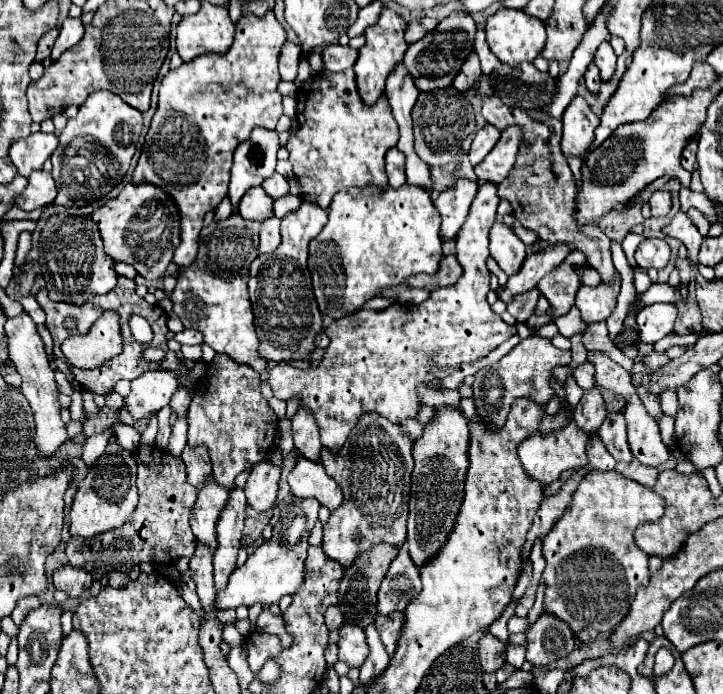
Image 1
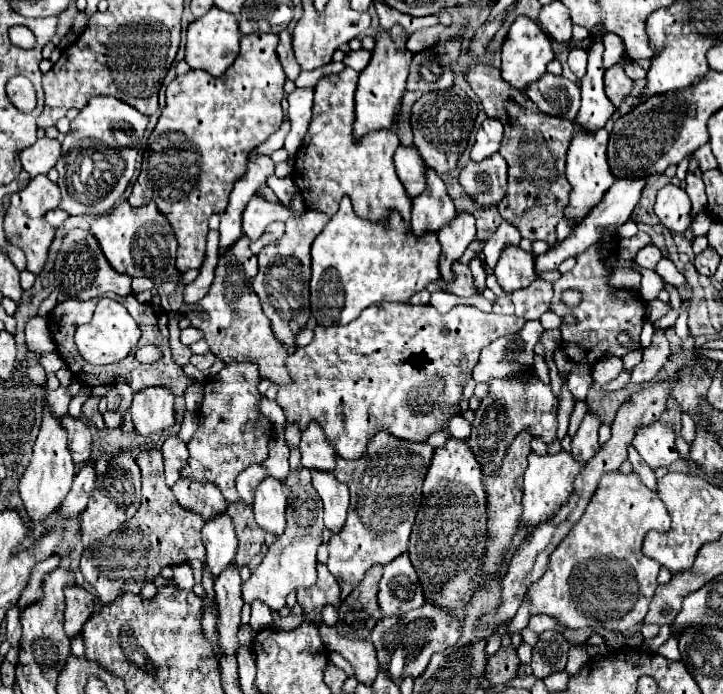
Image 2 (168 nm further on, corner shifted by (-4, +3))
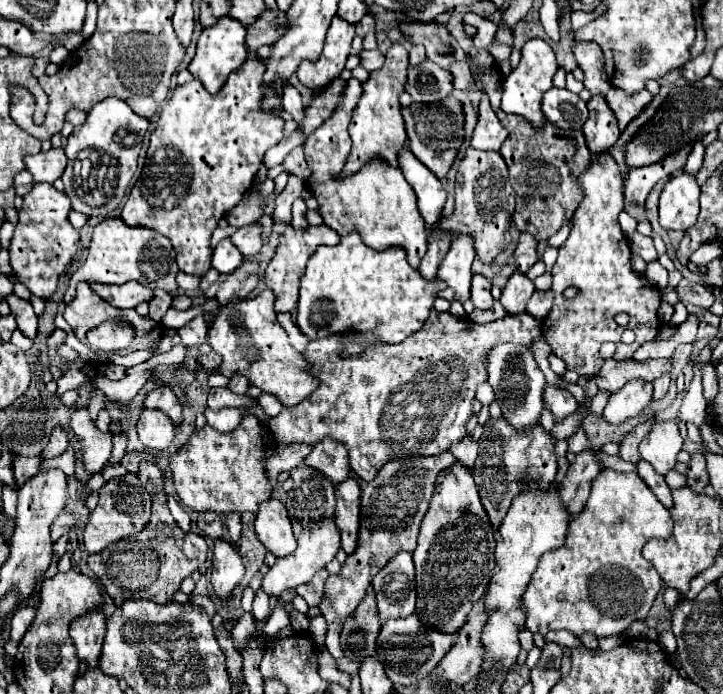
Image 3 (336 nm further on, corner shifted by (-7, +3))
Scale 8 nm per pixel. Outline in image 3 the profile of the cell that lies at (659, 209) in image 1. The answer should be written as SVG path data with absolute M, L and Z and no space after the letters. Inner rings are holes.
M695 174L673 176L659 198L659 222L665 230L687 230L699 214L699 184Z

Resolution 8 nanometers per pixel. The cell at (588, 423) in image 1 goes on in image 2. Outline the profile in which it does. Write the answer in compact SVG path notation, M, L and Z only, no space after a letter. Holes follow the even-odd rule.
M586 412L578 432L572 438L572 454L580 462L588 462L600 448L598 444L598 428L600 428L600 416L596 412Z

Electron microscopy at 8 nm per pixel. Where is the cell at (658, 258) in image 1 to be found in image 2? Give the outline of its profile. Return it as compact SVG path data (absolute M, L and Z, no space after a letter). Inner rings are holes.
M648 244L648 246L644 246L638 254L636 254L636 262L640 264L640 266L644 266L644 268L656 268L656 264L660 262L660 258L662 258L662 252L660 252L660 248L656 246L656 244Z

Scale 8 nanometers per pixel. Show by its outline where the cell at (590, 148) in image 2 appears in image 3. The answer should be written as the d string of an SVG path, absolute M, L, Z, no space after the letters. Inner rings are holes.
M593 156L593 164L587 172L583 172L583 176L579 176L579 184L585 196L575 210L573 230L567 242L559 248L559 258L551 270L555 302L543 318L543 336L553 354L559 356L569 370L575 370L579 376L593 378L603 366L603 358L599 354L603 342L617 344L613 360L629 360L643 342L657 338L661 326L661 292L657 286L651 286L645 276L631 270L629 240L617 222L617 216L623 210L623 178L613 156ZM569 286L579 290L573 300L565 300L561 296L561 292ZM619 312L629 314L631 320L627 328L637 336L629 346L619 342L625 330L615 322Z

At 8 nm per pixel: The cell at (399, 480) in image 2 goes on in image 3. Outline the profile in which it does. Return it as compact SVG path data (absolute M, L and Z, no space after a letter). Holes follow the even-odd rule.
M443 452L439 456L421 456L421 464L417 458L403 458L403 460L391 460L385 464L385 468L379 472L379 476L371 484L363 484L363 496L361 496L361 508L363 508L363 520L361 520L361 532L359 532L359 546L355 554L347 556L345 564L341 566L341 572L337 576L329 576L325 582L325 598L319 602L319 610L323 618L327 620L327 638L325 648L329 654L337 660L343 656L341 644L339 644L339 632L343 628L343 622L349 614L355 612L359 602L363 600L371 578L387 564L391 556L399 550L413 552L417 546L417 534L421 520L427 512L429 500L435 490L437 474L449 466L453 466L457 460L451 452Z

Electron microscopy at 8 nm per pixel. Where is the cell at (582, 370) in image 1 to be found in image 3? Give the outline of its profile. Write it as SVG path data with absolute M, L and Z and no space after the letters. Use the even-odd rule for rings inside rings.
M545 384L543 388L543 404L553 414L555 422L561 422L577 410L577 400L573 398L573 394L551 384Z

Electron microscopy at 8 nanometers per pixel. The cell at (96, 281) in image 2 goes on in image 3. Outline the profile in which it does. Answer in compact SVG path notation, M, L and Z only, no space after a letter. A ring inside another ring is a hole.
M135 282L121 284L119 288L103 288L103 284L91 284L91 286L99 296L103 296L103 300L107 300L115 308L135 308L137 304L149 302L155 296L153 290L143 288L141 284Z

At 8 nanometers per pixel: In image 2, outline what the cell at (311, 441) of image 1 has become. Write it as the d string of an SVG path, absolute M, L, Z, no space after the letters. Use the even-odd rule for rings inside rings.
M310 422L308 428L302 432L302 438L300 438L300 454L302 454L302 460L300 460L300 466L304 468L316 468L316 470L326 470L326 472L332 472L332 468L336 466L336 452L330 448L322 428L318 422Z

